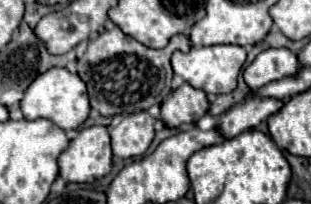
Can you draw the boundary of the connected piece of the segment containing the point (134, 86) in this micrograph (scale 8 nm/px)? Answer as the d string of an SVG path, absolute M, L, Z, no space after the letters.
M118 27L100 33L96 39L92 39L88 43L84 57L78 59L78 75L88 87L92 109L98 109L106 117L112 117L112 115L130 115L134 111L144 111L154 103L162 103L162 99L170 93L170 81L174 75L170 57L174 51L190 51L190 47L192 45L186 35L174 35L164 49L152 49L152 47L146 47L146 45L130 39Z

